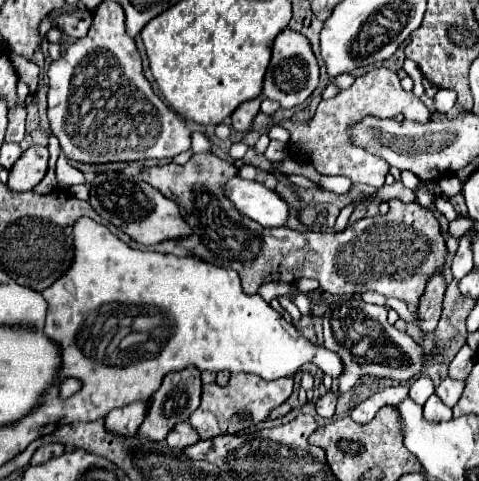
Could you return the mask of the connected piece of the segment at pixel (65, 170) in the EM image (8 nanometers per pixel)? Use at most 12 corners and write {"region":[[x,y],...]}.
{"region":[[59,153],[55,171],[59,187],[83,183],[83,173]]}

